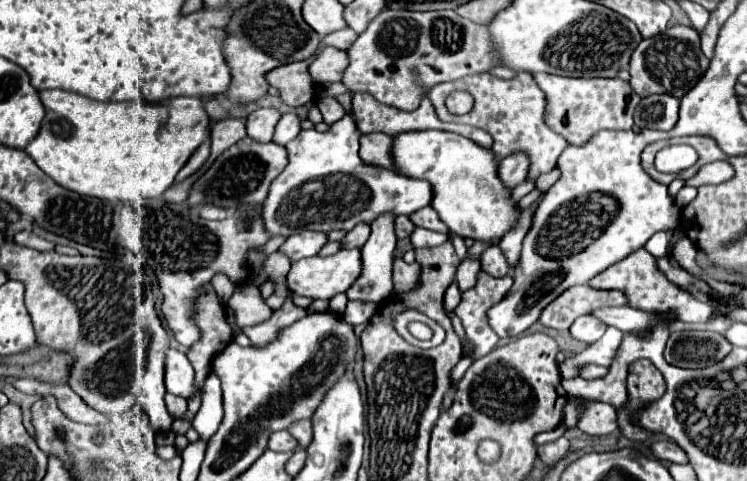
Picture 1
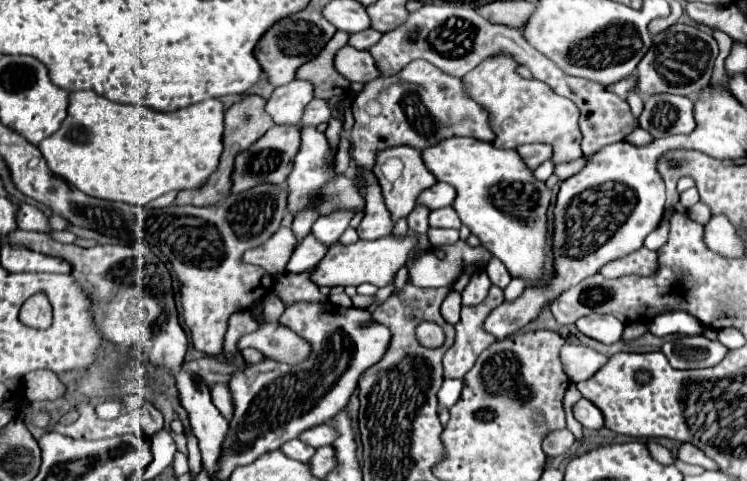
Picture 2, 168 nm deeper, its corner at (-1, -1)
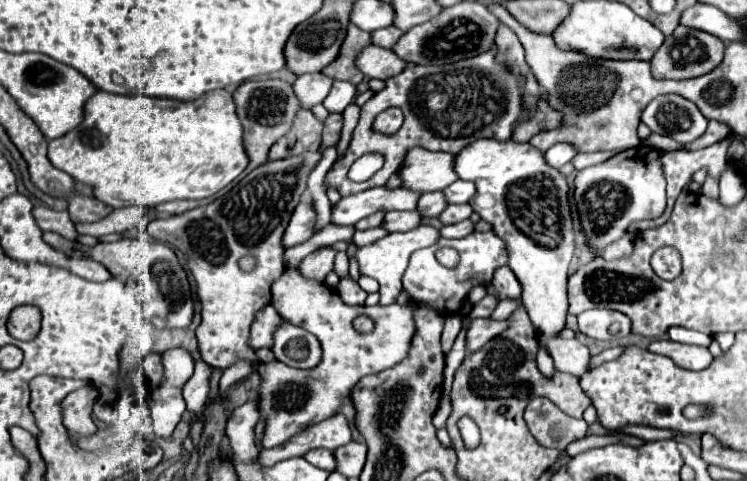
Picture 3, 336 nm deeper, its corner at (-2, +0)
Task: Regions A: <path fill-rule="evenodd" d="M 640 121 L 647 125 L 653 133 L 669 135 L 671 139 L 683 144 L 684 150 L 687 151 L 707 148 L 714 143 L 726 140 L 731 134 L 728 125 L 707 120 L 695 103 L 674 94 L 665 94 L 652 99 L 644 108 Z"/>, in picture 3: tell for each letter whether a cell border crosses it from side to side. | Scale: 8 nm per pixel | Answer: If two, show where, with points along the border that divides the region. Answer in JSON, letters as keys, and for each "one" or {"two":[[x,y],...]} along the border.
{"A":{"two":[[708,120],[706,128],[700,137],[683,144]]}}

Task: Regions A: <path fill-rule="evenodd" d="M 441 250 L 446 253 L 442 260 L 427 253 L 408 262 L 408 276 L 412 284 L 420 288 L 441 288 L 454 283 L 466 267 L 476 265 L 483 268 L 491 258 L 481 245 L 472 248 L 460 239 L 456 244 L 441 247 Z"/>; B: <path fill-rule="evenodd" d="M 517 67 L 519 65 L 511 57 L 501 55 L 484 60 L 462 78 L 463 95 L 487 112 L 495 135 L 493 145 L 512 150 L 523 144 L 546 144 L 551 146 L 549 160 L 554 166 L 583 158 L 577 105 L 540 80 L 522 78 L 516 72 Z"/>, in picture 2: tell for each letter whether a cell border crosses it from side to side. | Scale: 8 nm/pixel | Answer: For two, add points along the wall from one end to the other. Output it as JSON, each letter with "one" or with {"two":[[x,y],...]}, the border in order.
{"A":"one","B":"one"}

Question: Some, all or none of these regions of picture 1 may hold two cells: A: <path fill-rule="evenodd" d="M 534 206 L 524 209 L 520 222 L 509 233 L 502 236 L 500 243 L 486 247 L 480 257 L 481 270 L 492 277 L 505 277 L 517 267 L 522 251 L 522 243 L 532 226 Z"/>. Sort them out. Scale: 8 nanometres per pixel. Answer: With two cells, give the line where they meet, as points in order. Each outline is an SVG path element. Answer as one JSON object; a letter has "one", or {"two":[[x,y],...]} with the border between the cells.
{"A":{"two":[[498,244],[504,258],[510,271]]}}

